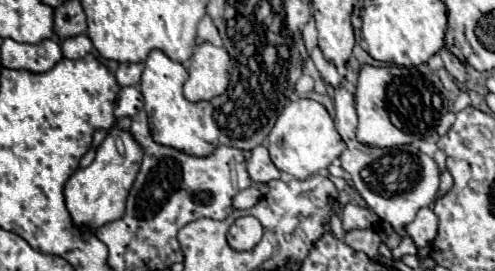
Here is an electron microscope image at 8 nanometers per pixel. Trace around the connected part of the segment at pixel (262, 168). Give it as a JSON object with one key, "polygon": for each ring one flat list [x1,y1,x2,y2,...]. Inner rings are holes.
{"polygon":[[258,145,252,149,252,155,248,159,248,175,252,177,254,183,268,183,270,179,282,177,282,173,270,161,268,149,264,145]]}

